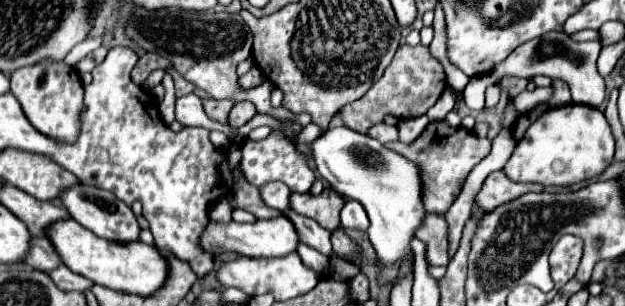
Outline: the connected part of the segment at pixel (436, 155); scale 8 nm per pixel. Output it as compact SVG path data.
M445 120L441 122L429 122L427 128L421 132L421 136L411 142L391 142L385 144L385 148L405 156L407 160L415 162L421 170L421 200L427 212L445 214L449 206L455 202L455 196L459 192L461 182L467 178L467 174L473 170L475 164L479 164L491 150L489 138L479 138L475 132L465 128L451 128Z

